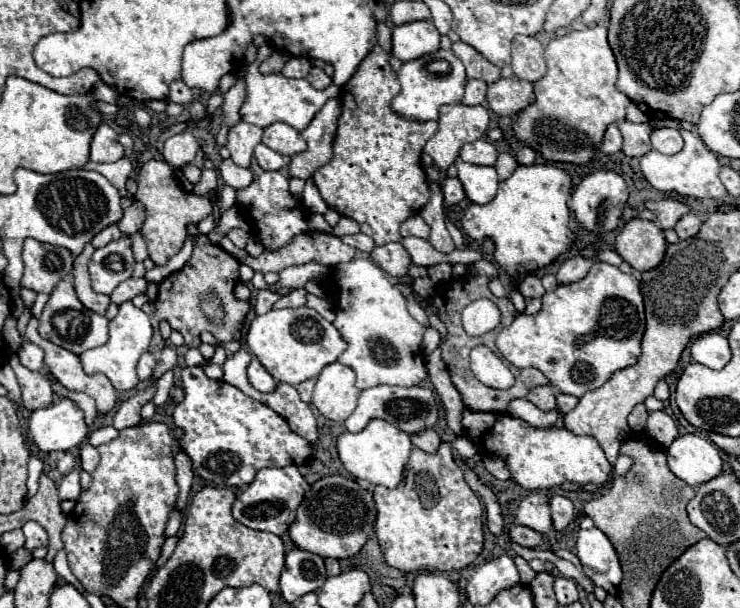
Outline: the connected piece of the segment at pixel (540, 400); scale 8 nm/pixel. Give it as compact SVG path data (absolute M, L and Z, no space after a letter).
M542 385L542 387L536 387L532 389L526 399L530 403L534 403L538 409L542 411L552 411L556 407L556 397L554 397L554 389L550 385Z

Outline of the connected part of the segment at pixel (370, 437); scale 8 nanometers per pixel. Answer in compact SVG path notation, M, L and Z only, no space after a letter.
M372 419L358 433L344 431L338 437L336 447L338 447L338 457L340 457L342 465L344 465L344 469L352 477L370 481L372 485L384 485L384 487L392 489L402 481L402 473L404 473L404 465L408 463L408 453L412 449L412 441L410 441L408 433L396 429L388 421Z

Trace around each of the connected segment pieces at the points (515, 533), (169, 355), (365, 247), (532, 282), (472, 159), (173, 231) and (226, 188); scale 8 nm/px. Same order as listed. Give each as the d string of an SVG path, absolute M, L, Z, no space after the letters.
M512 525L508 529L508 539L522 545L522 547L538 547L542 543L542 535L536 533L534 529L522 527L522 525Z
M166 347L162 353L160 353L160 357L158 357L158 365L156 365L156 369L154 369L154 377L158 379L158 377L162 377L168 369L172 369L176 365L176 351L172 349L172 347Z
M364 233L344 235L344 237L340 237L340 241L342 241L342 243L346 243L346 245L350 245L350 247L354 247L354 249L366 251L366 253L370 253L370 251L374 249L374 241L372 241L368 235L364 235Z
M526 277L520 285L518 285L518 291L526 297L526 299L532 299L532 297L542 297L546 291L540 283L540 279L536 277Z
M478 139L460 149L460 159L472 165L494 165L496 157L498 157L496 147L486 139Z
M162 159L146 161L142 165L136 181L138 181L138 193L134 195L134 199L146 207L146 221L144 221L144 227L140 229L140 233L148 245L150 259L156 265L164 265L164 263L168 263L168 259L172 259L182 249L182 245L188 237L188 225L196 225L202 219L206 219L214 207L208 199L202 199L194 193L184 191L180 187L180 183L176 181L174 169Z
M224 184L218 202L220 215L236 204L236 191L231 186Z

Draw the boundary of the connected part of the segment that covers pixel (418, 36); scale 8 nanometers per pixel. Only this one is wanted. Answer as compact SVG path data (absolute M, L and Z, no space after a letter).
M412 21L392 31L390 55L402 63L420 59L422 55L434 53L440 47L440 33L432 21Z

